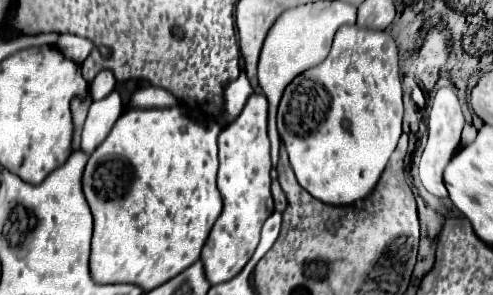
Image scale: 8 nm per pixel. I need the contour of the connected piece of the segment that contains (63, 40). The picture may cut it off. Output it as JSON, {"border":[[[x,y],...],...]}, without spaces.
{"border":[[[61,34],[55,42],[55,48],[59,48],[59,52],[67,56],[67,60],[75,60],[77,64],[81,64],[93,50],[93,44],[87,38],[75,34]]]}

